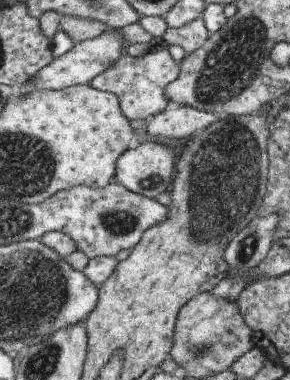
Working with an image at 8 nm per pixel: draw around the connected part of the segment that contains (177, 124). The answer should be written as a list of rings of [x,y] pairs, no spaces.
[[[169,104],[165,110],[147,120],[146,133],[169,140],[187,139],[195,130],[203,130],[219,118],[218,114],[195,110],[189,106]]]

